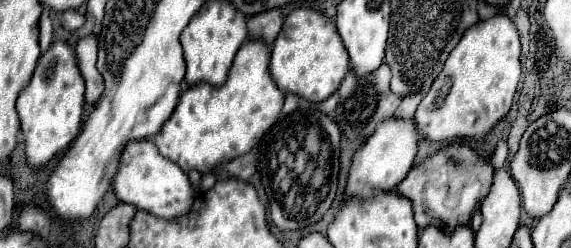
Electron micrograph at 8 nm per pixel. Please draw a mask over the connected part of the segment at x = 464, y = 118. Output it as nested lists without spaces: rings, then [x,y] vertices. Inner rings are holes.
[[[490,17],[468,27],[456,49],[448,55],[440,75],[432,83],[430,91],[416,109],[416,125],[420,133],[430,141],[448,141],[458,137],[482,139],[512,107],[514,93],[520,79],[520,39],[516,25],[508,17]]]

